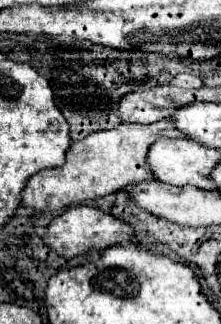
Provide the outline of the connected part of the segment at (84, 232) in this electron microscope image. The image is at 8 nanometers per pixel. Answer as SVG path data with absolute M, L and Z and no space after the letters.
M89 206L69 208L65 214L53 218L51 224L47 226L47 234L41 236L41 240L45 242L47 248L55 250L59 256L65 256L65 258L79 256L79 254L87 252L89 248L105 250L107 246L129 240L129 238L131 238L131 228L125 222L121 222L121 220L113 218L111 214L105 214L97 208L89 208Z

